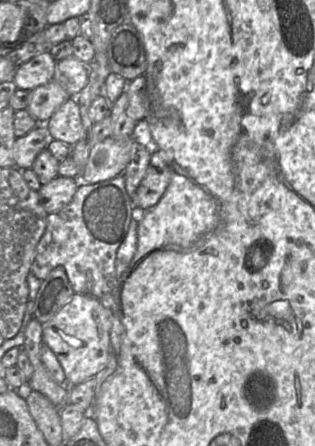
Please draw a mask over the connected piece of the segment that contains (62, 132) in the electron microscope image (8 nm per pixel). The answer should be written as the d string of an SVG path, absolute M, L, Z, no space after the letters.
M70 97L64 102L50 117L46 123L38 123L44 125L50 139L62 141L63 143L73 146L84 137L84 128L80 116L80 109L75 97Z

